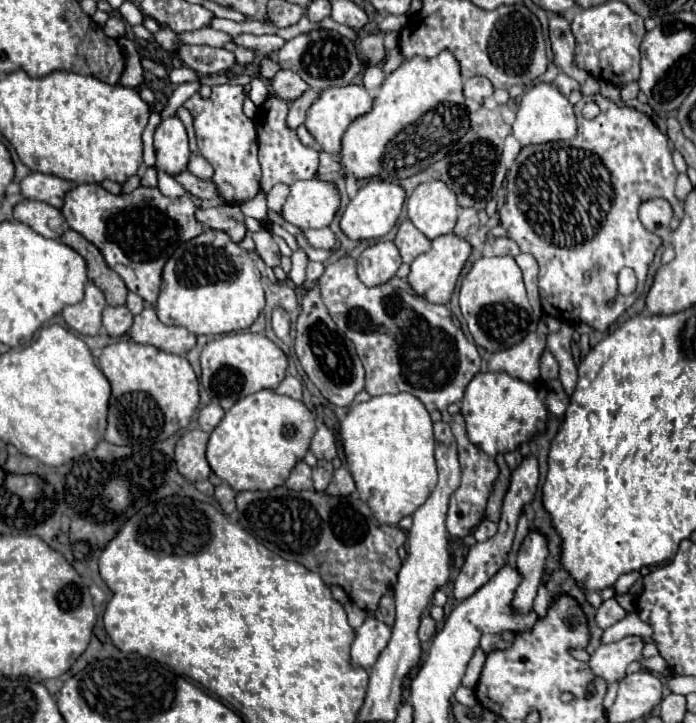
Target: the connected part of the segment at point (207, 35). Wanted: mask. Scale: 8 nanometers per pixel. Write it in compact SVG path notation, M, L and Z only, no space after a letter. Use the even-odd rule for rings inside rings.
M211 26L201 28L201 30L193 30L193 32L183 32L183 34L177 34L177 36L179 36L179 42L181 44L187 44L187 46L195 46L195 44L223 46L223 44L233 42L233 38L229 34L219 32L219 30L213 30Z

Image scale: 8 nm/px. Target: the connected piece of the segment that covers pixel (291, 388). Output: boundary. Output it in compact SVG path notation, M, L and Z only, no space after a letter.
M291 374L285 376L285 380L279 384L279 388L275 390L277 394L285 394L285 396L291 396L295 400L301 400L301 394L303 394L303 386L297 378L293 378Z

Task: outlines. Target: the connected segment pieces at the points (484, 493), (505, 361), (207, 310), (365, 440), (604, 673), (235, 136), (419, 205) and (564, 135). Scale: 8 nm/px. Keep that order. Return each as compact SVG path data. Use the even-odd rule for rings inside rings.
M453 414L451 418L451 430L455 434L457 446L459 446L459 462L461 462L461 486L453 492L451 502L449 502L449 512L447 512L447 532L449 538L465 538L471 534L471 530L485 518L485 506L487 506L487 498L493 492L493 482L499 476L499 466L495 462L493 456L485 454L481 448L477 448L475 444L471 444L467 430L465 430L465 420L461 414Z
M531 332L513 348L495 352L489 360L491 372L507 372L523 382L539 380L539 360L547 348L547 332Z
M205 230L201 236L181 244L167 260L163 268L163 282L155 310L159 320L167 326L183 326L195 336L199 334L217 336L217 334L229 334L235 330L249 328L257 320L263 306L265 306L265 294L263 294L261 274L255 262L249 258L249 254L239 244L231 242L231 238L225 232Z
M409 392L399 394L383 394L375 396L367 402L355 404L345 420L341 422L341 438L343 450L347 458L347 468L353 474L359 498L371 508L373 516L381 524L399 524L401 518L411 516L431 494L437 484L437 468L435 468L435 440L433 440L433 422L429 418L423 402Z
M627 636L619 642L601 644L591 656L589 666L597 676L605 678L609 684L617 682L625 676L627 666L631 662L643 660L643 646L645 642L639 636Z
M219 84L211 88L209 98L201 98L197 92L183 104L193 116L197 150L215 168L213 182L217 184L221 198L229 204L243 204L255 198L261 180L261 168L257 162L257 132L253 122L243 114L245 98L247 92L243 86Z
M441 180L419 184L407 198L409 220L429 240L453 232L459 208L455 192L451 192Z
M539 82L523 94L515 124L513 124L513 136L519 140L521 146L545 144L545 142L553 142L553 140L571 140L575 134L577 134L577 122L575 122L573 106L559 92L559 88L555 84Z

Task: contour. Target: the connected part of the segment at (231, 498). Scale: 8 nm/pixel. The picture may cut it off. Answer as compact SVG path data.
M227 484L217 486L215 488L215 498L221 504L221 508L223 508L225 514L235 512L235 490L231 486L227 486Z

